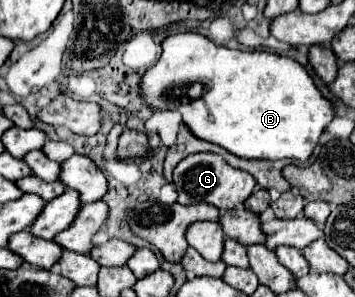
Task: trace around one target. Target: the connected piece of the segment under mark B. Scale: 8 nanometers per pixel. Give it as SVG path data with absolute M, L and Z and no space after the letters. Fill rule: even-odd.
M187 32L187 34L173 34L161 42L161 56L155 66L151 66L143 78L139 94L151 110L179 110L183 116L185 126L189 132L205 142L213 142L233 156L239 158L255 158L255 160L299 160L305 162L311 152L315 150L319 136L323 134L325 126L333 120L333 106L325 100L313 84L313 78L307 70L291 60L277 56L273 52L249 52L249 50L231 50L213 44L203 34ZM193 82L203 84L203 94L197 100L181 102L177 98L167 96L177 86L189 86Z

